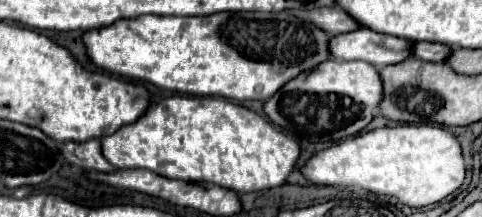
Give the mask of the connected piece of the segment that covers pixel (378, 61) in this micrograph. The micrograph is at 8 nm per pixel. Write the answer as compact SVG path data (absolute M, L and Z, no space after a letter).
M366 28L328 38L328 52L336 60L364 60L376 68L398 64L412 56L408 40L370 32Z

